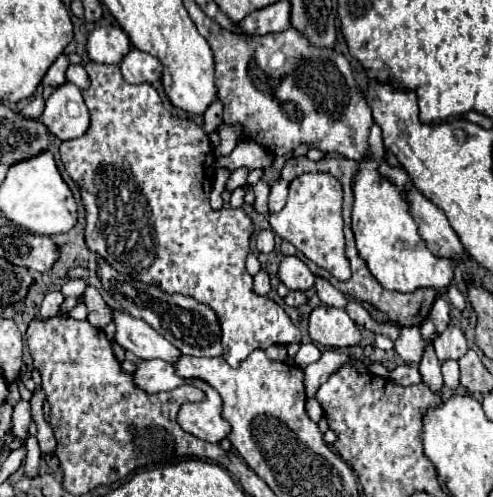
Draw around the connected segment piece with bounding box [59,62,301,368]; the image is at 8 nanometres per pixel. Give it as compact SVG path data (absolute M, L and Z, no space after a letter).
M89 62L85 70L91 78L91 86L83 90L85 104L91 112L91 126L85 136L63 142L59 152L67 174L81 190L87 210L87 246L97 256L103 256L117 272L133 280L207 304L219 318L223 358L233 368L253 350L265 350L271 344L301 342L301 332L293 326L287 312L269 296L253 292L253 276L245 270L253 220L243 208L211 210L209 206L215 154L207 132L189 118L171 116L151 84L133 86L125 82L119 66Z

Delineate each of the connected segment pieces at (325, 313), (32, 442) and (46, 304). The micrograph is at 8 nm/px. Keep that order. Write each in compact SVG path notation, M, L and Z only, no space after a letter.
M317 306L309 316L309 336L325 348L355 346L361 340L357 324L341 308Z
M27 436L25 446L27 446L25 474L27 474L27 476L37 476L37 474L39 474L39 462L41 462L41 450L39 450L37 438L35 438L35 436Z
M55 290L55 292L49 292L45 298L43 298L43 304L41 304L41 310L39 310L39 316L43 316L43 320L47 318L53 318L61 306L61 302L65 300L65 296Z

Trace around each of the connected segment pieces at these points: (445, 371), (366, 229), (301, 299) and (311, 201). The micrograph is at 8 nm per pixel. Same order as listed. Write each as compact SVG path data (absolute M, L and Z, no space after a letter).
M443 360L441 362L441 374L443 374L443 380L449 388L457 388L459 386L459 366L455 360Z
M377 124L371 126L369 148L371 148L371 158L361 160L359 172L353 180L355 204L353 204L351 226L357 240L359 256L367 262L377 282L387 290L413 292L425 286L425 288L435 288L439 294L445 294L449 284L453 282L453 262L449 258L433 256L425 240L419 236L417 224L409 214L407 200L401 198L395 184L379 176L377 166L383 160L385 146L381 138L381 128Z
M291 290L291 292L285 296L285 302L287 302L289 306L293 306L293 308L299 308L299 306L303 306L303 304L307 302L307 294L305 294L303 290Z
M309 172L309 174L297 176L289 184L289 196L287 196L285 208L277 214L271 214L269 222L271 222L271 228L275 234L279 234L283 240L291 242L297 250L301 250L317 266L331 272L337 280L349 280L351 268L349 268L349 260L345 256L341 204L343 204L341 182L337 178L333 178L331 174Z

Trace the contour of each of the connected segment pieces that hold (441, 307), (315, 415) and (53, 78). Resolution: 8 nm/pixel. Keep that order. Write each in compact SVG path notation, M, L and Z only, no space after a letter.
M441 296L437 297L430 310L429 318L437 326L437 332L445 330L450 322L450 304Z
M309 398L309 400L307 400L305 410L307 410L307 416L309 416L313 422L319 422L319 420L323 418L323 408L321 408L321 404L319 404L315 398Z
M61 54L55 64L47 70L45 78L43 78L43 86L61 86L65 84L65 70L69 66L69 58L65 54Z

